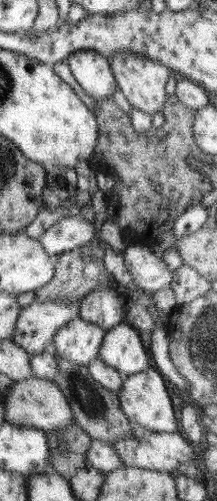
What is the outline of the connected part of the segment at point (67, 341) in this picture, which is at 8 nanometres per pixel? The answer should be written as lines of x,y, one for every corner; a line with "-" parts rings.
79,316
62,326
53,337
56,354
75,364
87,366
98,358
106,331

